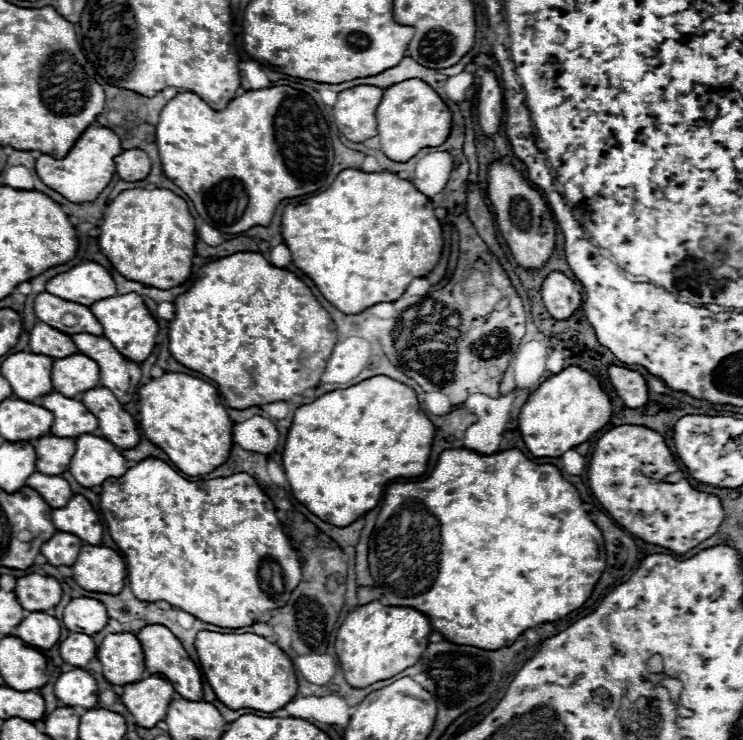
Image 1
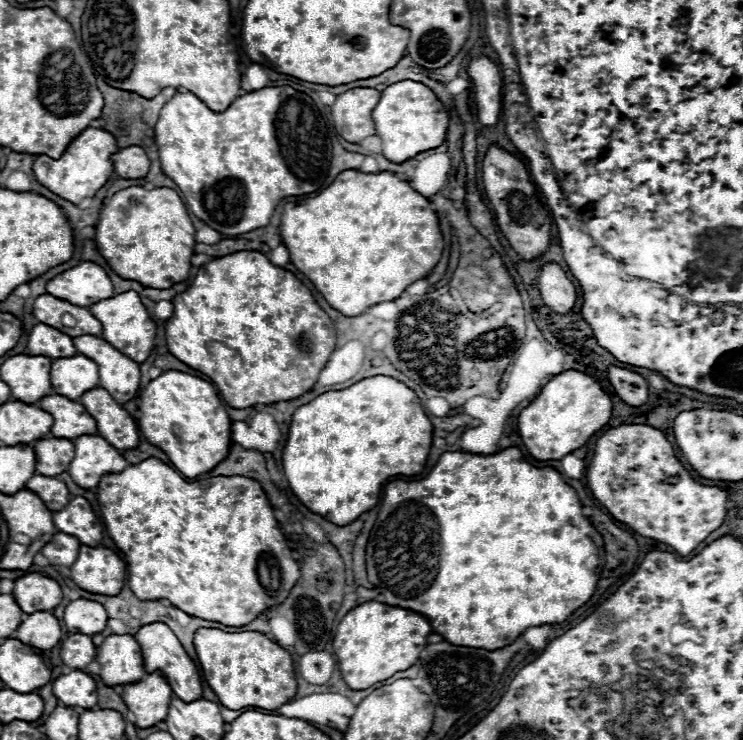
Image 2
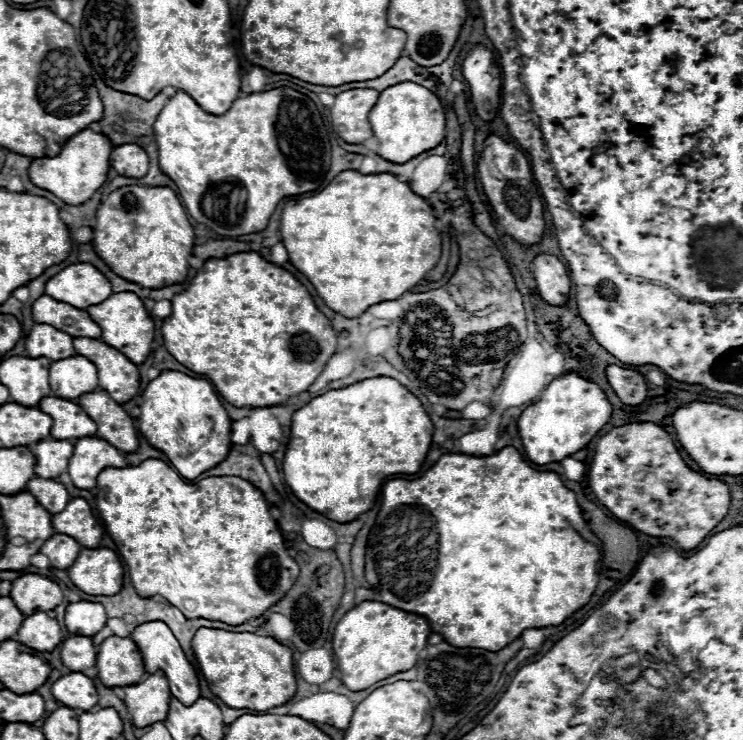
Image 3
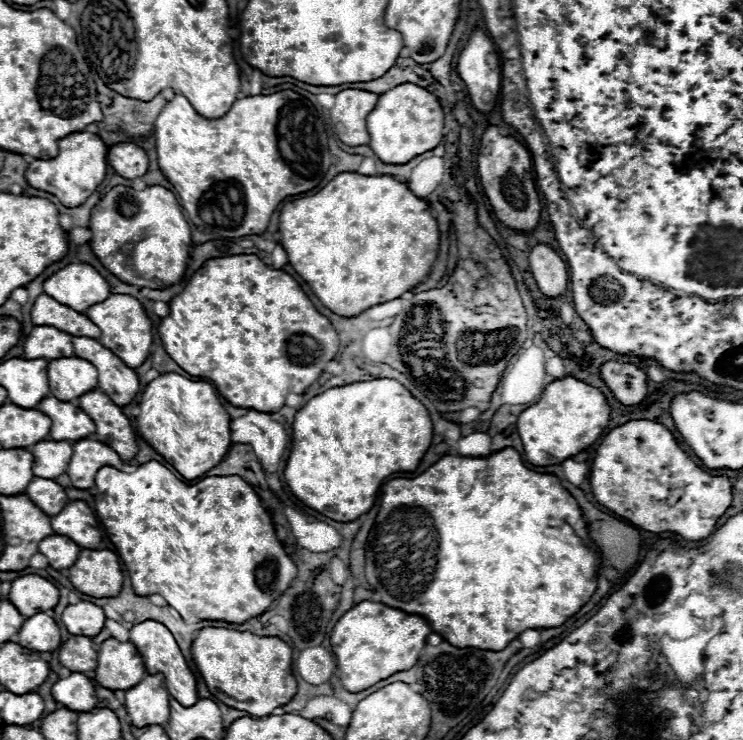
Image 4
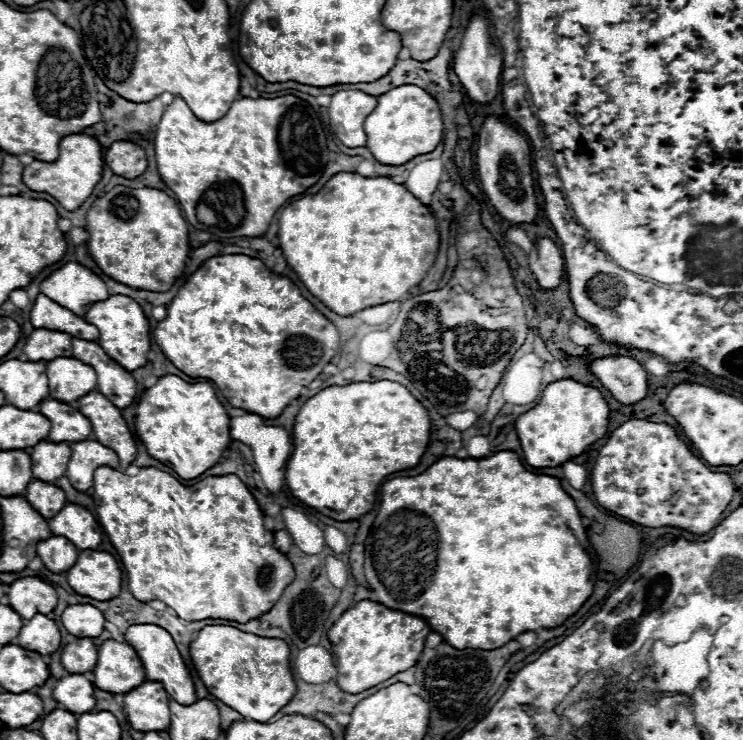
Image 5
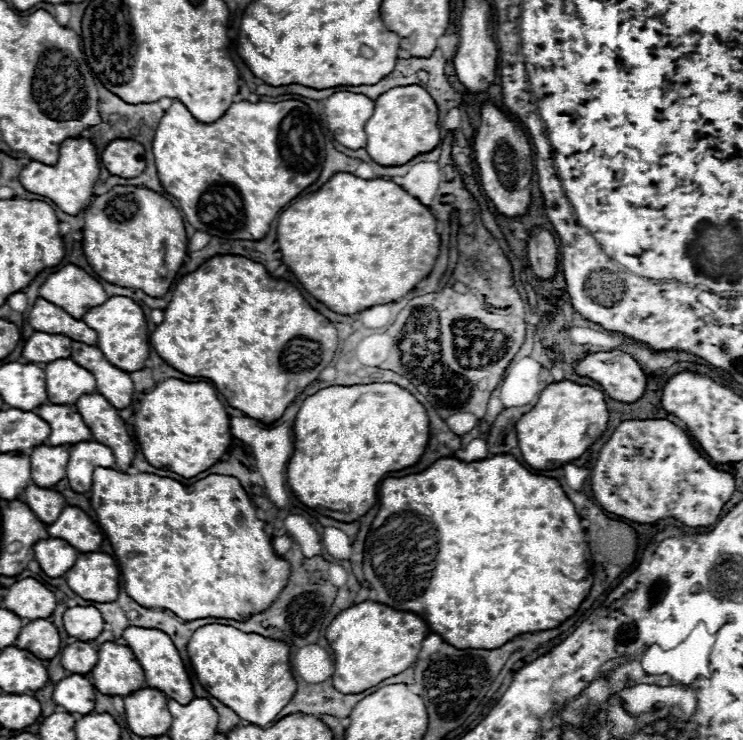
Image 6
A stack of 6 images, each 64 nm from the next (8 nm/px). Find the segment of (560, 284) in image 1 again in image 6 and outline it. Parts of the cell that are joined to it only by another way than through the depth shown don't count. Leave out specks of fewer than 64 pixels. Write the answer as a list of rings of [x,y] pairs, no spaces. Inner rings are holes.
[[[538,228],[528,238],[528,262],[540,280],[552,280],[558,270],[558,246],[550,232]]]

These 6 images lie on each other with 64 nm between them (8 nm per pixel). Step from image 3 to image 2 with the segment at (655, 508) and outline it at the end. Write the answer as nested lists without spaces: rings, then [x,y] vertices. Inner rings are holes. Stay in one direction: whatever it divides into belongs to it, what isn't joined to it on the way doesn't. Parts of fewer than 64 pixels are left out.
[[[622,424],[604,432],[595,444],[594,458],[586,468],[586,484],[594,498],[618,520],[644,538],[672,546],[678,554],[690,554],[702,540],[714,532],[726,516],[726,492],[716,486],[696,482],[682,462],[674,456],[666,436],[646,424]]]

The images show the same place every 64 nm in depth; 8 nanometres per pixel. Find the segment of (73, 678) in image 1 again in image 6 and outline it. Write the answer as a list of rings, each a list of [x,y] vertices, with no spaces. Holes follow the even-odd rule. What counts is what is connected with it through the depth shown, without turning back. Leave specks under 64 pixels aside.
[[[72,674],[56,684],[52,700],[66,712],[84,716],[94,710],[94,686],[86,676]]]

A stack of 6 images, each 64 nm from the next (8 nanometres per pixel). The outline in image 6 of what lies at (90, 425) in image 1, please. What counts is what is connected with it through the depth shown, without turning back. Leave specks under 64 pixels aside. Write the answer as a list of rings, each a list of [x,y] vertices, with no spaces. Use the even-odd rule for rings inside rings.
[[[42,404],[34,408],[34,412],[50,424],[50,436],[48,444],[50,446],[60,446],[60,444],[76,444],[76,442],[88,442],[92,440],[90,428],[84,424],[82,416],[72,408],[64,404]]]

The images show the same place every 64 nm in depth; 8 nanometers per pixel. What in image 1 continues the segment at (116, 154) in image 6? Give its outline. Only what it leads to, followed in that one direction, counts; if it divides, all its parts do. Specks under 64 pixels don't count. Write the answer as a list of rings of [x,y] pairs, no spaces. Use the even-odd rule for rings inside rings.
[[[138,148],[124,150],[114,158],[114,162],[116,162],[116,174],[126,182],[144,180],[150,172],[150,158],[146,152]]]

